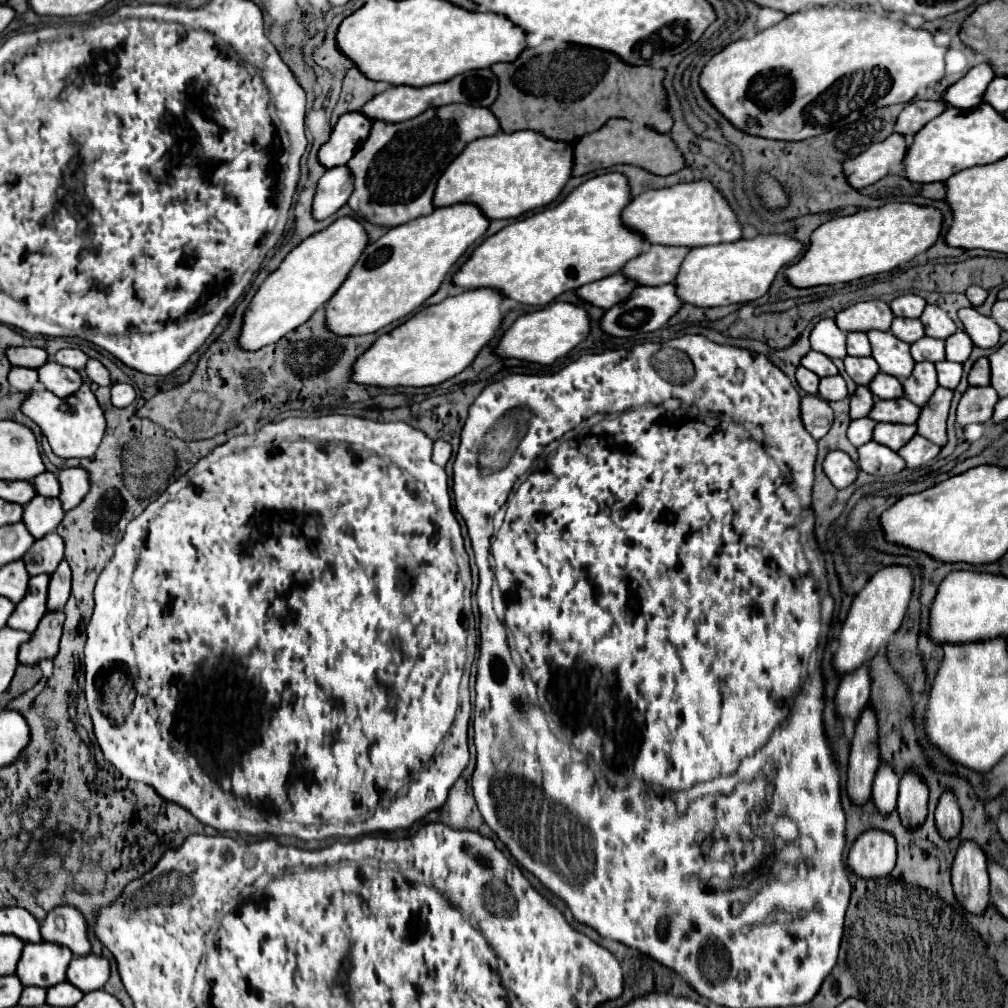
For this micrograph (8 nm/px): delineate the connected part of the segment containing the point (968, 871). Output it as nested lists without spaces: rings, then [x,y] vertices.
[[[961,840],[953,862],[953,890],[969,912],[983,912],[989,906],[989,874],[985,852],[973,840]]]

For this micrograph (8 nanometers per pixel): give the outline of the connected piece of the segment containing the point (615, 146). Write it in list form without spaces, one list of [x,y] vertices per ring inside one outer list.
[[[611,118],[599,130],[577,140],[573,176],[583,176],[599,168],[611,168],[615,164],[637,164],[653,174],[667,176],[683,170],[685,158],[669,134],[661,134],[645,124],[637,124],[627,118]]]

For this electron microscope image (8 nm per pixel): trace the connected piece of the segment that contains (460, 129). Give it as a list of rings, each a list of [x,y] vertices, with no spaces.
[[[469,104],[429,108],[421,116],[401,124],[375,122],[369,138],[347,162],[355,178],[349,206],[369,222],[387,226],[399,226],[433,212],[435,186],[445,168],[467,148],[467,144],[483,136],[493,136],[499,130],[501,126],[489,108]]]

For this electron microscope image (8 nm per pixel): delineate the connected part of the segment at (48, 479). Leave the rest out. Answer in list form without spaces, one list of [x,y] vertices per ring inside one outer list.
[[[43,472],[41,476],[37,476],[33,480],[35,488],[37,488],[37,494],[41,496],[49,496],[49,498],[57,498],[59,492],[61,492],[61,486],[57,484],[57,476],[51,474],[51,472]]]

